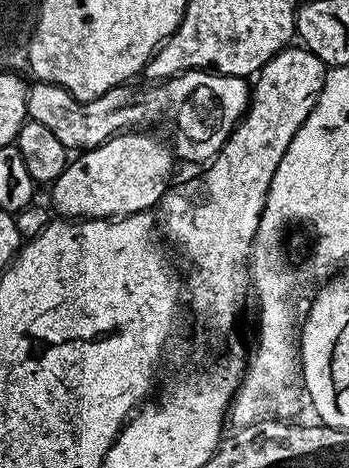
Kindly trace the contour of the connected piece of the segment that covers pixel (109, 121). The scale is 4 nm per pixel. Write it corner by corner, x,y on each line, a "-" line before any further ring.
210,69
186,70
174,78
150,87
139,98
135,90
126,85
115,87
99,98
78,102
73,95
52,82
38,80
30,83
27,92
27,116
37,124
45,124
57,136
68,151
82,152
100,146
105,140
132,128
147,128
150,122
168,118
175,129
173,153
176,159
187,162
210,163
233,133
249,105
249,82
246,78
234,78
232,74
212,72

